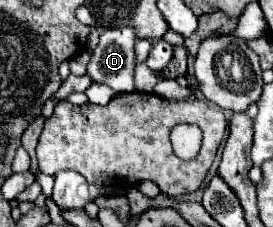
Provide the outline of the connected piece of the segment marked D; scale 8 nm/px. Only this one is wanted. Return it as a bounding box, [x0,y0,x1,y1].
[87,27,137,93]

